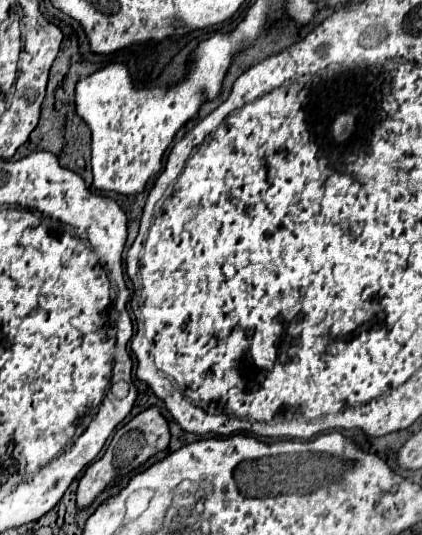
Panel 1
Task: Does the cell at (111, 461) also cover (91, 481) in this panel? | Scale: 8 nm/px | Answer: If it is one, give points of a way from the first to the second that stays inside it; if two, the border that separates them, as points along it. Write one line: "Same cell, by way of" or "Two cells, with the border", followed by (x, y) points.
Same cell, by way of (97, 468)

